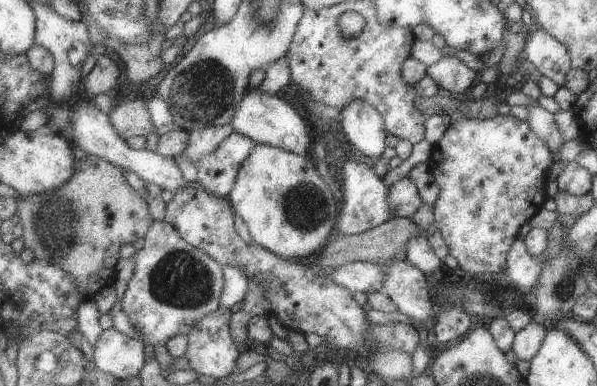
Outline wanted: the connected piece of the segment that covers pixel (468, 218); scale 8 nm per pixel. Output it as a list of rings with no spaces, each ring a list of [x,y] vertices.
[[[499,114],[486,120],[461,119],[452,122],[439,143],[433,146],[427,162],[440,189],[439,199],[434,205],[434,227],[445,239],[449,254],[474,279],[496,278],[507,269],[507,253],[517,239],[521,225],[541,211],[548,198],[545,185],[553,164],[552,155],[547,145],[533,133],[528,122],[511,114]]]

